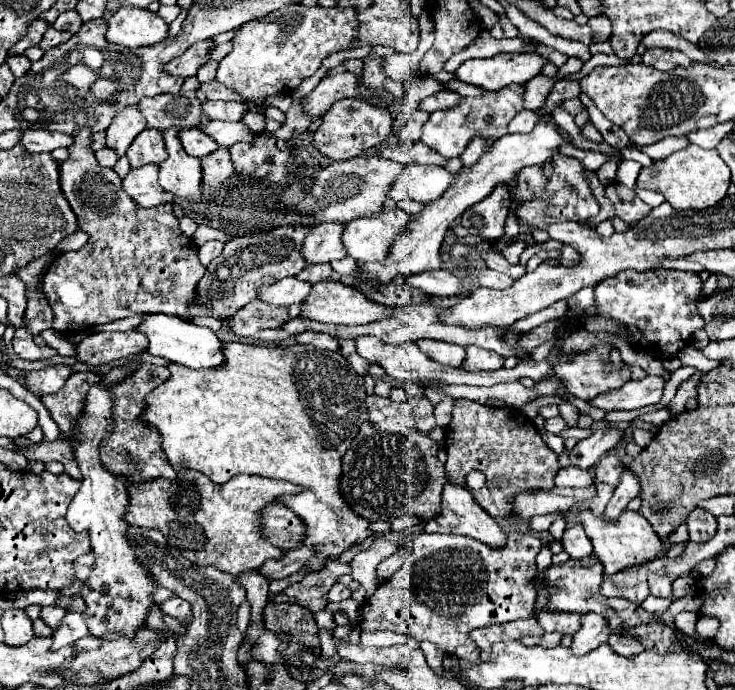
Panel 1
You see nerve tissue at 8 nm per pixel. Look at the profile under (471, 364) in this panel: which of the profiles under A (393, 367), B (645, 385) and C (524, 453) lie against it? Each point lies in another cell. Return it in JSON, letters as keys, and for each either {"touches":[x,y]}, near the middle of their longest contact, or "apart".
{"A":{"touches":[481,372]},"B":"apart","C":"apart"}

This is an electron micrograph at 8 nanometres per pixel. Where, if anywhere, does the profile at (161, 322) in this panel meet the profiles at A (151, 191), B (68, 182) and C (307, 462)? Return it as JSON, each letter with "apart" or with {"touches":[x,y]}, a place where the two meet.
{"A":"apart","B":{"touches":[163,313]},"C":{"touches":[204,368]}}

